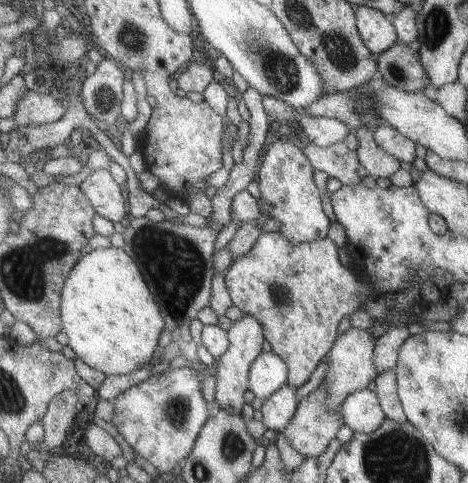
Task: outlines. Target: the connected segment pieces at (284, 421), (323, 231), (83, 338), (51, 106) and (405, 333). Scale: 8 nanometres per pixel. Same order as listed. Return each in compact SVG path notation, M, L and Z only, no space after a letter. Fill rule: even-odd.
M287 384L279 392L275 392L275 396L265 400L265 404L261 406L263 424L269 430L275 430L277 434L285 432L299 414L299 404L301 402L297 400L297 388Z
M297 136L295 138L281 138L273 146L269 146L269 152L265 156L263 166L259 168L259 184L263 190L263 198L259 200L261 210L267 210L269 218L281 222L279 232L285 234L295 244L301 242L317 242L325 240L329 234L331 220L327 218L321 202L319 186L315 184L315 166L309 160L307 152L299 146Z
M123 248L91 250L73 268L63 290L65 334L73 352L91 368L107 376L129 376L147 364L157 346L167 320L155 300L147 278Z
M27 92L23 94L15 122L19 126L43 126L43 124L57 124L67 116L69 110L59 102L59 98L53 98L53 94L37 94Z
M409 324L399 326L399 328L389 328L377 342L375 346L375 362L377 362L377 374L385 370L395 370L399 366L399 354L403 344L411 338Z

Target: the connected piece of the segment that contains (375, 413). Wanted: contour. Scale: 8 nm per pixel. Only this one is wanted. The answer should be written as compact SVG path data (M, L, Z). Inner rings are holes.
M361 390L351 394L343 404L343 416L347 426L353 428L357 434L373 434L383 428L389 420L387 412L383 410L383 402L377 390Z

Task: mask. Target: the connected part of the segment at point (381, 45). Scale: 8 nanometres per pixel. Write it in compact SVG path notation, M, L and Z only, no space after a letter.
M357 6L359 30L367 46L375 52L375 58L399 44L399 32L395 26L395 16L389 16L375 8Z

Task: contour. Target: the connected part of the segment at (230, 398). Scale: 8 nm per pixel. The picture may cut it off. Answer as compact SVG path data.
M243 312L243 318L237 322L227 322L227 332L231 338L231 346L227 350L227 354L223 354L217 360L217 394L215 394L215 402L219 404L219 408L229 410L235 416L243 414L243 406L245 406L245 392L251 388L251 368L255 364L255 360L259 360L259 354L263 352L263 342L267 340L265 336L265 326L251 314Z

